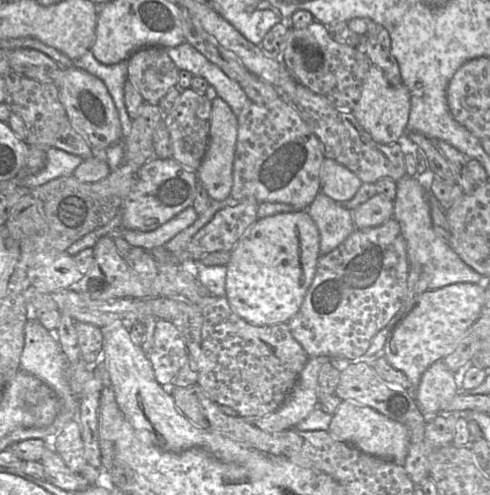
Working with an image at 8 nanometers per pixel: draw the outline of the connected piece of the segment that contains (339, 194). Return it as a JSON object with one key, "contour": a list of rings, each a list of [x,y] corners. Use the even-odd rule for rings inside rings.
{"contour":[[[325,158],[320,167],[321,191],[337,203],[346,203],[359,190],[362,181],[348,168]]]}

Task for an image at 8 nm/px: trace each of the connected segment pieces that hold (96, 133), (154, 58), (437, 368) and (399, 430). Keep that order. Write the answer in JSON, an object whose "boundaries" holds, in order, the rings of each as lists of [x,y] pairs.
{"boundaries":[[[[71,67],[62,68],[57,80],[54,83],[59,90],[59,99],[71,126],[88,142],[92,148],[93,156],[101,155],[107,147],[123,139],[117,109],[102,80],[83,69]]],[[[139,48],[127,59],[127,80],[140,93],[144,102],[157,105],[173,87],[177,87],[179,70],[165,48]]],[[[443,361],[430,365],[422,374],[415,402],[427,421],[428,417],[441,414],[459,393],[454,374]]],[[[342,401],[332,416],[328,432],[334,439],[350,443],[366,454],[389,459],[399,466],[404,466],[410,445],[408,428],[370,407],[352,401]]]]}

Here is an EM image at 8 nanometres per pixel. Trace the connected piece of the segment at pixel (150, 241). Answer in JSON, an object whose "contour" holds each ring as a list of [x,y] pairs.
{"contour":[[[190,205],[153,231],[142,232],[123,228],[116,234],[120,234],[132,247],[142,247],[151,251],[164,246],[172,237],[192,225],[198,216]]]}

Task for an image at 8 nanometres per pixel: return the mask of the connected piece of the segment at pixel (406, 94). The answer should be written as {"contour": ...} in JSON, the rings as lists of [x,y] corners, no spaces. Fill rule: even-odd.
{"contour":[[[375,65],[369,68],[362,86],[361,96],[352,110],[360,126],[380,144],[392,144],[406,134],[411,107],[411,95],[406,85],[392,86],[382,70]]]}

